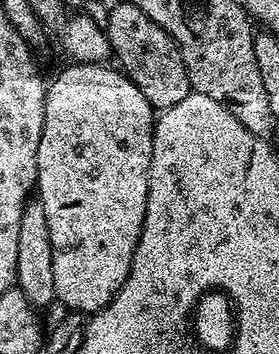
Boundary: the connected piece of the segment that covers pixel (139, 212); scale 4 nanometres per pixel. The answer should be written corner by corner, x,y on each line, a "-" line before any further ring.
101,62
67,64
52,82
50,79
46,91
41,144
37,148
37,200
45,208
45,220
49,220
55,297
67,305
68,311
90,316
110,304
131,271
133,252
145,224
157,112
122,69

